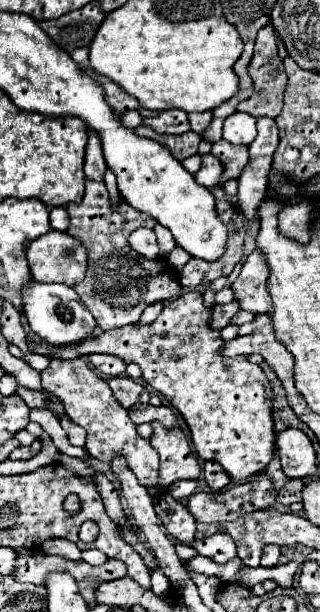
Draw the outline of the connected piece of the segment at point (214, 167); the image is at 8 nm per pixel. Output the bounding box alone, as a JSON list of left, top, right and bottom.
[194,154,224,188]

